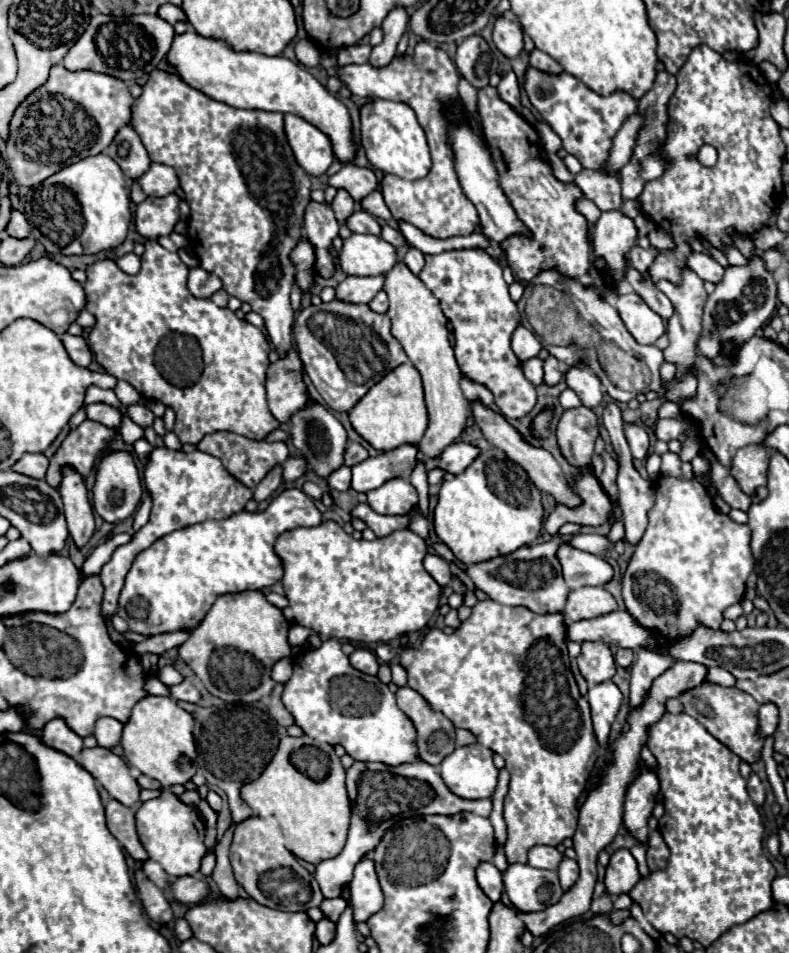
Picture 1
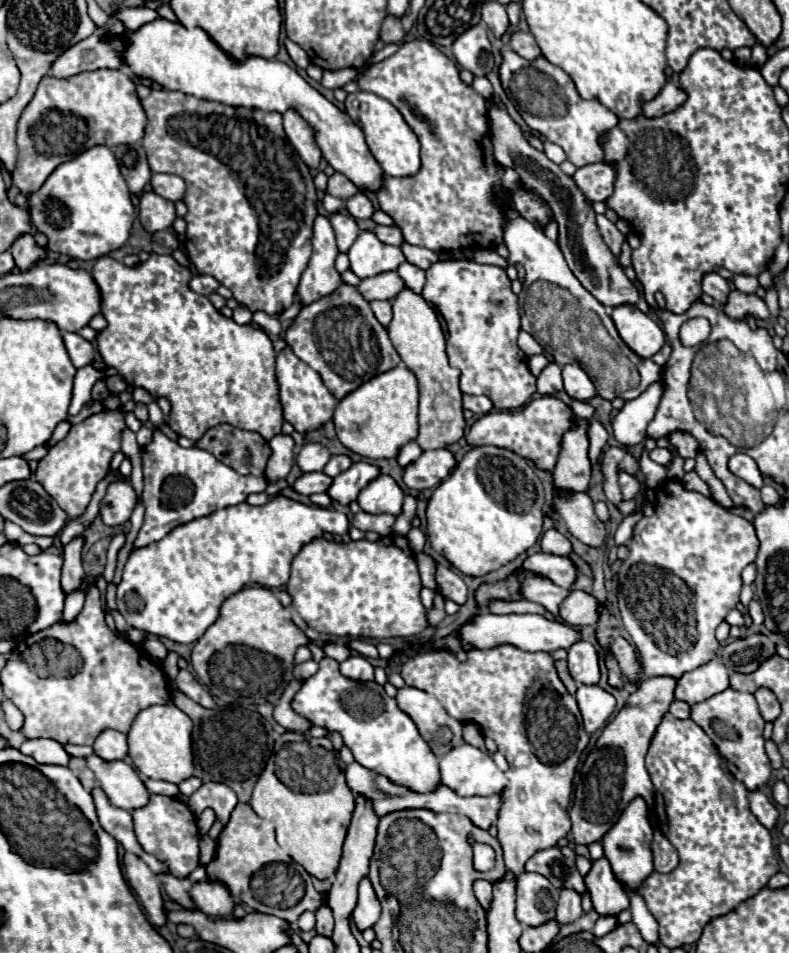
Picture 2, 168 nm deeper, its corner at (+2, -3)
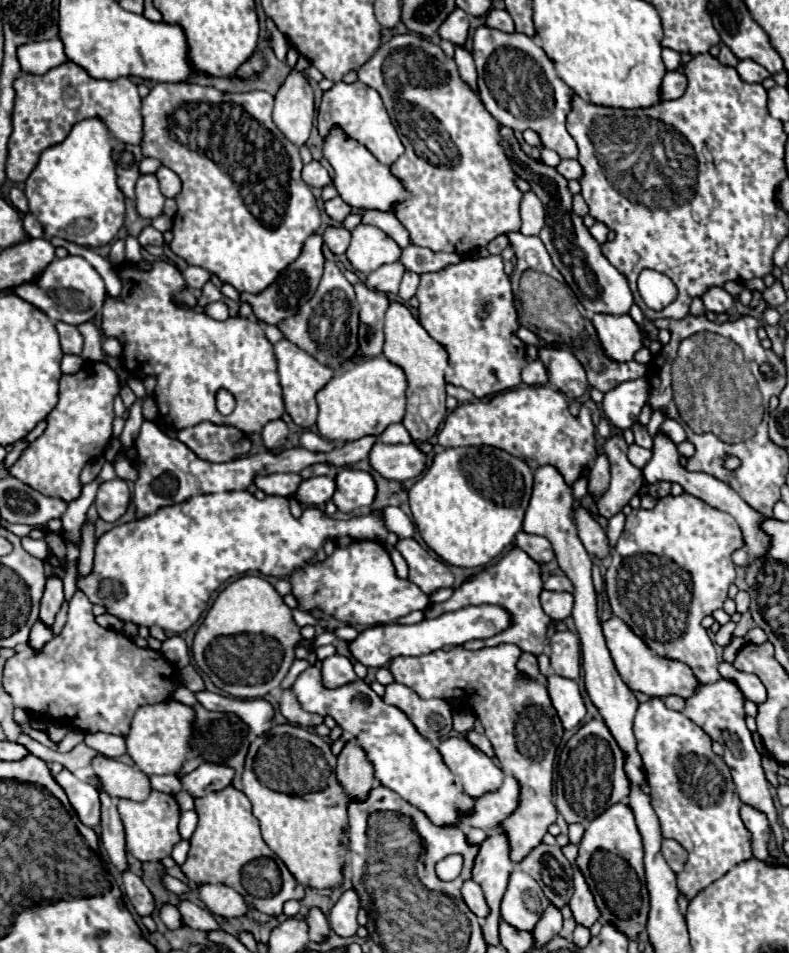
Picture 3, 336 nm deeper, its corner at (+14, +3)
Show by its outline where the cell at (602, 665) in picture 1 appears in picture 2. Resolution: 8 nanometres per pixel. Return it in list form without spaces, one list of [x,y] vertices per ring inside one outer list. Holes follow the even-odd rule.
[[[578,641],[568,649],[568,669],[576,683],[598,685],[600,681],[600,657],[592,643]]]

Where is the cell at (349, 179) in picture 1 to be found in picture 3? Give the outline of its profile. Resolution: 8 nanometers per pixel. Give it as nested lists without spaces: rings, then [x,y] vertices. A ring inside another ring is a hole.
[[[314,159],[304,165],[304,169],[302,169],[302,179],[304,179],[304,183],[310,185],[310,187],[326,187],[326,185],[332,183],[332,181],[330,181],[330,175],[328,175],[328,171],[322,167],[322,163],[320,163],[320,161],[314,161]]]

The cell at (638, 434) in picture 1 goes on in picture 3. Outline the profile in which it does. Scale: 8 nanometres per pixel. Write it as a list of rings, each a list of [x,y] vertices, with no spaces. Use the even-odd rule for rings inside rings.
[[[646,379],[626,381],[614,387],[612,391],[604,393],[602,411],[608,417],[608,421],[618,429],[622,431],[630,429],[638,421],[638,415],[644,403],[648,401],[648,393],[650,393],[650,385]]]

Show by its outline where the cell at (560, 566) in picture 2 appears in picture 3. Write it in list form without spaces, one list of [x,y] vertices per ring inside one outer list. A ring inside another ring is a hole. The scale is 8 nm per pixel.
[[[514,547],[510,549],[496,565],[480,571],[474,575],[472,581],[462,583],[454,595],[438,605],[428,605],[424,609],[424,619],[434,619],[450,611],[458,611],[468,605],[500,605],[510,613],[510,629],[504,629],[502,633],[490,637],[490,639],[478,639],[478,641],[466,641],[464,649],[482,649],[482,647],[494,647],[500,643],[514,643],[522,651],[532,653],[534,657],[546,653],[546,633],[552,625],[552,619],[542,611],[540,607],[540,591],[542,591],[542,579],[540,579],[540,565],[532,561],[522,549]]]

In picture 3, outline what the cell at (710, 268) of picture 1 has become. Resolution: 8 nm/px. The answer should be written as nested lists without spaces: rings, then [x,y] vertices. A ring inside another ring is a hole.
[[[722,287],[710,289],[710,291],[702,297],[702,301],[704,301],[706,309],[712,311],[712,313],[726,313],[726,311],[730,311],[730,307],[734,305],[734,299],[732,299]]]

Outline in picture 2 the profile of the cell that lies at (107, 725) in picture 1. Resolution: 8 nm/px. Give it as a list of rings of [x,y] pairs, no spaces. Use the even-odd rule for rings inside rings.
[[[106,729],[98,735],[98,739],[94,741],[94,753],[106,761],[116,761],[122,759],[128,753],[128,745],[126,745],[126,735],[114,729]]]

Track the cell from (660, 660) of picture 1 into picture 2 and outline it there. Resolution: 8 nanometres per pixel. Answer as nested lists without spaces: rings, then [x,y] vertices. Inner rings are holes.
[[[666,479],[656,487],[654,509],[652,517],[642,517],[636,523],[628,543],[630,553],[618,571],[618,605],[624,627],[638,651],[644,675],[680,677],[714,659],[720,647],[714,631],[724,621],[726,613],[738,605],[742,589],[740,573],[756,559],[758,539],[750,521],[720,507],[710,497],[688,491],[678,479]]]

